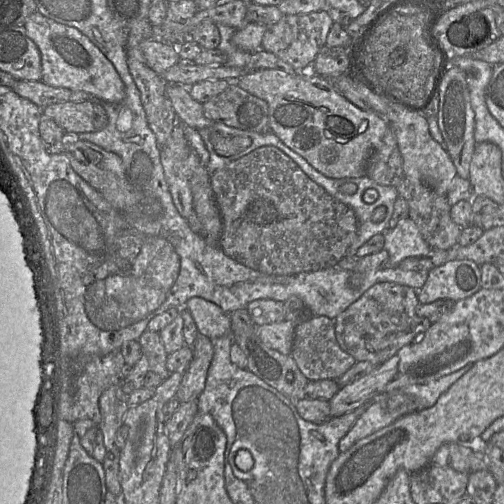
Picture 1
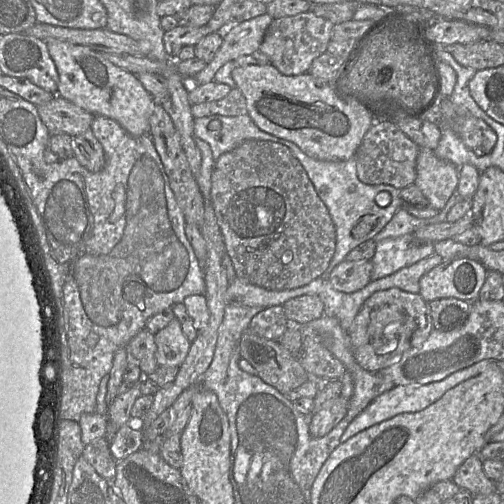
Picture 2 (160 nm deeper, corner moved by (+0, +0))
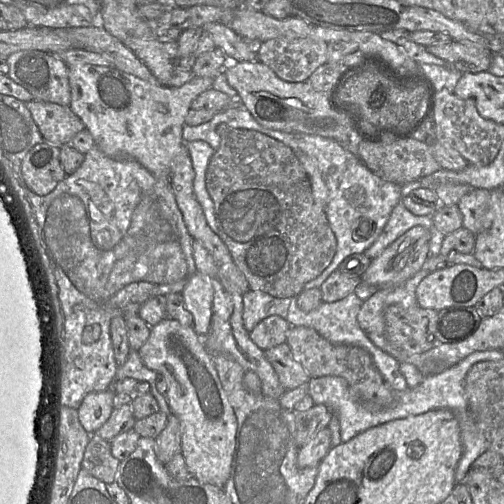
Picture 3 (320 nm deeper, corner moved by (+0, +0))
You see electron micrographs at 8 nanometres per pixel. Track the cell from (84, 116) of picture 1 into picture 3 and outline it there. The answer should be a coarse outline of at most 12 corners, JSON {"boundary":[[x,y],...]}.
{"boundary":[[25,104],[43,139],[70,144],[86,128],[69,106]]}

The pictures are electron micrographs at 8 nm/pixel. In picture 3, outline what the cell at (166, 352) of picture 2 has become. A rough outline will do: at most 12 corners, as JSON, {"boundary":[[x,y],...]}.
{"boundary":[[166,317],[138,353],[164,374],[190,475],[223,487],[237,417],[204,338]]}

